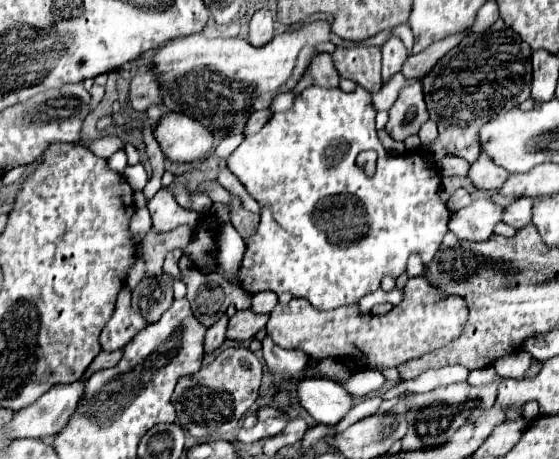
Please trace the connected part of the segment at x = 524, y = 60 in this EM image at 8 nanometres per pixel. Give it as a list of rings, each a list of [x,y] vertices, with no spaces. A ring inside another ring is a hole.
[[[499,19],[487,31],[463,37],[461,43],[443,55],[421,79],[421,85],[429,119],[439,127],[437,141],[431,147],[421,147],[421,151],[433,161],[439,161],[443,155],[459,155],[473,163],[481,155],[479,127],[483,127],[491,115],[509,111],[529,99],[531,47]]]

